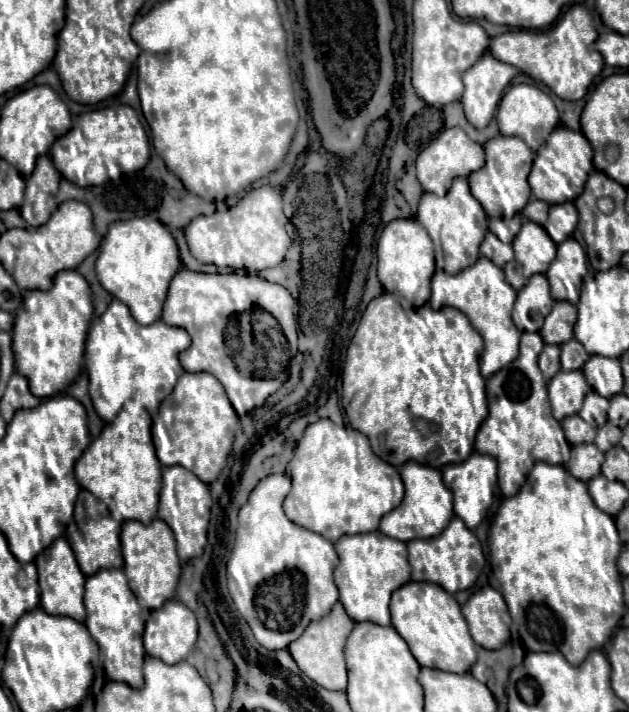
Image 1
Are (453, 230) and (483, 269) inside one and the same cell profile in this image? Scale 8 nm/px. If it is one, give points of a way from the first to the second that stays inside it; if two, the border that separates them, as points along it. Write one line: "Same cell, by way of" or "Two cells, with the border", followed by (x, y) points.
Two cells, with the border (435, 273), (437, 270), (443, 270), (443, 272), (446, 271), (451, 275), (459, 274), (466, 268), (473, 266), (476, 260), (479, 260), (479, 257)

